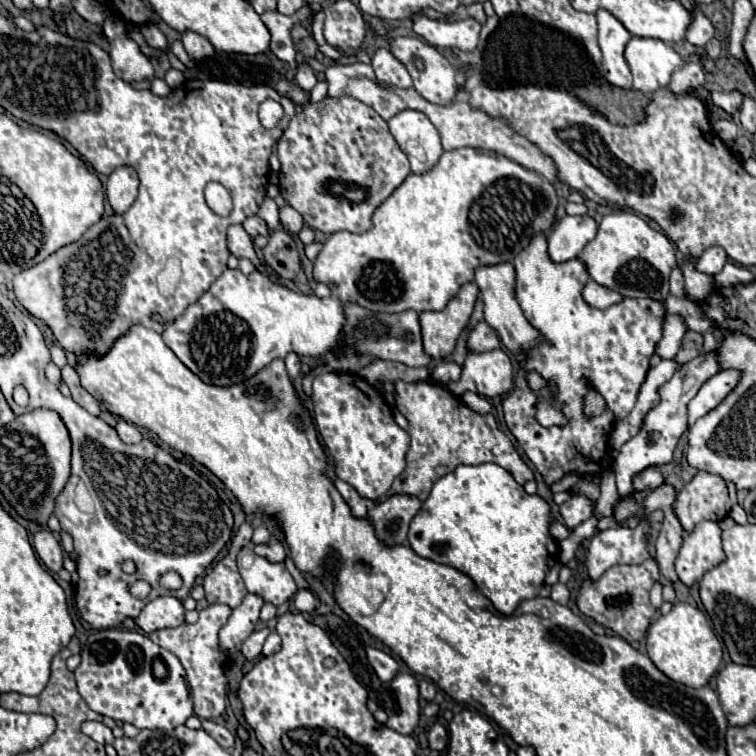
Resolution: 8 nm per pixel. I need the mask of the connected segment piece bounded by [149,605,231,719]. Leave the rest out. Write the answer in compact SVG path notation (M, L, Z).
M209 605L199 613L199 621L189 625L183 623L175 629L159 629L149 633L149 639L153 643L159 643L167 651L171 651L181 665L187 671L187 683L193 695L193 705L195 705L195 715L199 719L215 719L225 713L227 705L227 677L223 671L223 663L227 663L227 655L221 653L219 649L219 629L225 625L225 621L231 615L231 607L227 605Z

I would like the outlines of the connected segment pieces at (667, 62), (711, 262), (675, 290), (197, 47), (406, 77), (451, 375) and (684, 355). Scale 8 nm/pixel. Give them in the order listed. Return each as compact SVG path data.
M631 37L625 47L625 61L633 73L633 87L641 93L667 87L671 73L683 67L683 59L671 45L643 37Z
M709 247L709 249L705 249L705 253L697 259L697 263L695 263L695 269L697 271L701 271L701 273L705 273L705 275L717 275L721 269L723 269L723 265L727 263L727 255L725 255L725 251L721 249L721 247Z
M675 267L671 273L671 293L677 297L685 297L685 289L683 289L683 275L681 271Z
M193 31L183 33L183 39L181 39L181 41L183 41L183 47L187 49L189 57L193 57L193 59L197 59L197 61L203 61L203 59L215 55L213 45L211 45L205 37L201 37L201 35L193 33Z
M379 49L375 51L373 57L373 69L377 75L379 83L385 85L395 85L395 87L411 87L411 75L407 73L407 69L389 53L389 49Z
M441 361L433 371L431 375L439 381L459 381L461 377L461 367L457 363L449 363L449 361Z
M687 331L685 335L685 341L681 345L681 351L677 353L675 361L679 361L681 365L695 359L703 349L703 335L701 333L695 333L695 331Z

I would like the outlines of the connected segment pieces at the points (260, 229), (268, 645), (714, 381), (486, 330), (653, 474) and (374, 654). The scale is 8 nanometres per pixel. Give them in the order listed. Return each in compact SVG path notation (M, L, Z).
M257 215L247 217L247 219L243 221L243 227L245 227L245 231L247 231L251 237L257 237L257 235L267 235L267 233L269 233L269 231L267 231L265 221L263 221L261 217L257 217Z
M271 633L263 645L263 655L273 655L281 649L281 637L277 633Z
M723 369L715 377L711 377L697 393L697 397L689 403L689 425L701 419L705 413L715 409L735 387L741 373L737 369Z
M485 321L477 323L475 329L469 333L469 339L467 339L469 351L485 353L485 351L493 351L493 349L499 349L499 347L501 347L501 341L499 341L495 329L489 327Z
M653 465L653 469L645 469L645 473L641 473L637 481L633 481L633 493L649 493L661 487L663 483L665 483L665 477L663 477L661 467Z
M369 647L367 649L367 659L369 659L369 665L375 669L375 673L381 681L391 681L399 671L399 663L391 655L383 653L381 649Z

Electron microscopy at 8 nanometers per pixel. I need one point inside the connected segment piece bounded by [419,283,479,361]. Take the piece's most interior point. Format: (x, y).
(441, 329)

